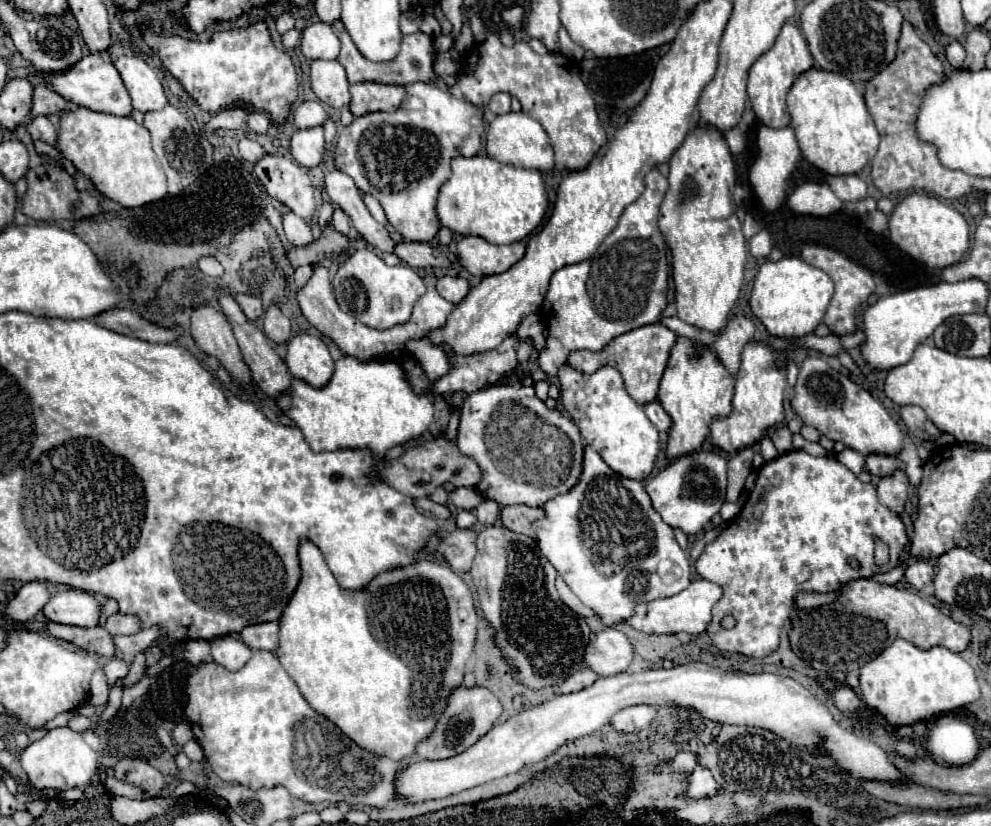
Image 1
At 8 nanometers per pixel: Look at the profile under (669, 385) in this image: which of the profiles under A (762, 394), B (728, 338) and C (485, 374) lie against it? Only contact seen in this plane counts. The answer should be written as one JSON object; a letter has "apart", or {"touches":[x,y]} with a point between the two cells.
{"A":{"touches":[731,407]},"B":{"touches":[720,362]},"C":"apart"}

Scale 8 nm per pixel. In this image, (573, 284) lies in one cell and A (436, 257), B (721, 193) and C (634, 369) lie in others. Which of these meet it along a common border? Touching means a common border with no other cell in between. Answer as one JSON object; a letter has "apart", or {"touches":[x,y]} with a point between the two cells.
{"A":"apart","B":{"touches":[660,230]},"C":{"touches":[610,340]}}

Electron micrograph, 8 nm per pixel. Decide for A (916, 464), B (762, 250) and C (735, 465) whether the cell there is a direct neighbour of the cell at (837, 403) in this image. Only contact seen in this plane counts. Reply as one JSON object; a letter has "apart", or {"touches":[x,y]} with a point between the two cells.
{"A":{"touches":[903,443]},"B":"apart","C":"apart"}

